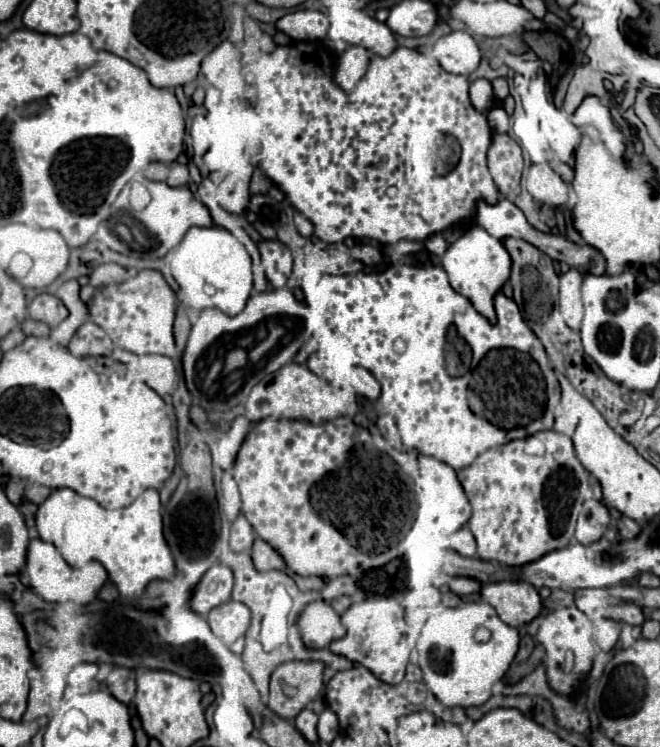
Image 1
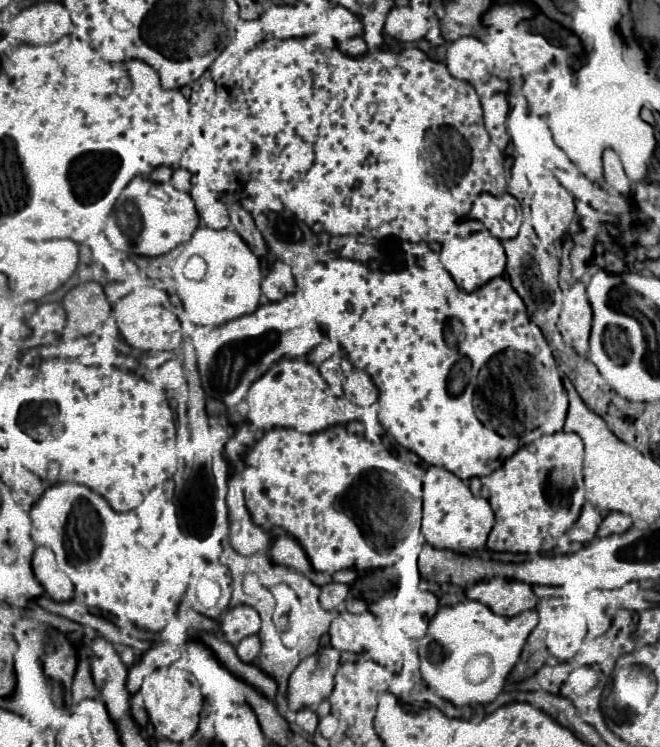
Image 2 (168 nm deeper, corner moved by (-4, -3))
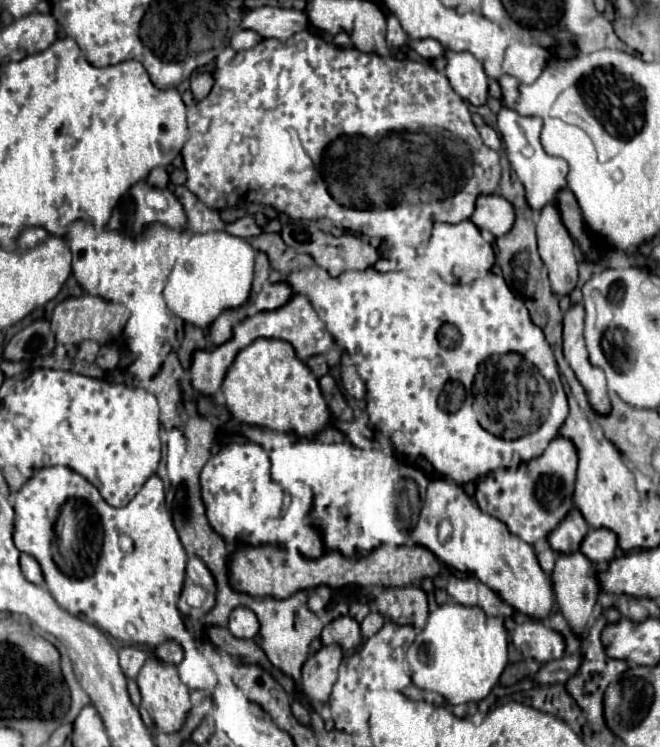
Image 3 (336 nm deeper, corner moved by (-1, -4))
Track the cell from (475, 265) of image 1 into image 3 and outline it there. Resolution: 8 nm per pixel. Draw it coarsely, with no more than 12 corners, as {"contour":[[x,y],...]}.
{"contour":[[466,219],[434,223],[426,255],[446,283],[474,283],[492,245]]}

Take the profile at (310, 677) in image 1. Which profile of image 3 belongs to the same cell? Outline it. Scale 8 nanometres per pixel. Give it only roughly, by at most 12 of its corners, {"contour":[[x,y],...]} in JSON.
{"contour":[[322,647],[302,667],[302,689],[326,703],[338,677],[342,647]]}

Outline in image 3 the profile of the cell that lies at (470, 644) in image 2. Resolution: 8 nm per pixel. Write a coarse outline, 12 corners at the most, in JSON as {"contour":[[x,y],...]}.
{"contour":[[430,611],[406,653],[412,683],[480,701],[508,663],[500,617]]}

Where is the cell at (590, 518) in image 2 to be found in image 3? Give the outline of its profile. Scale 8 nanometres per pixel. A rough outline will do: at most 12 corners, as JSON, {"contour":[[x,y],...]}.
{"contour":[[574,507],[546,539],[556,553],[578,551],[588,523]]}

